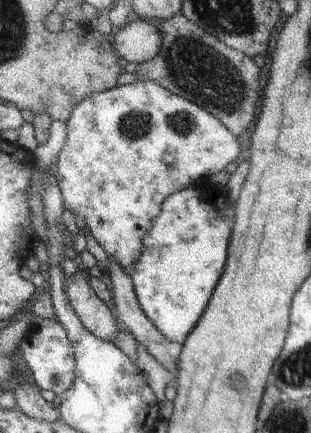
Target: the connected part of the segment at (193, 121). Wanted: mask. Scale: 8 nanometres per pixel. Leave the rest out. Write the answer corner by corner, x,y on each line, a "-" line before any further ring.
136,80
131,85
121,85
121,87
95,93
95,95
83,100
74,109
74,113
70,120
66,122
66,125
67,139
65,139
65,145
59,151
54,165
57,166
58,181
61,182
60,188
62,197
66,201
67,209
73,211
75,216
85,219
85,227
89,228
97,243
101,245
105,253
113,261
117,261
117,265
121,265
129,273
129,276
133,273
133,263
139,259
143,235
149,231
155,217
158,217
159,213
162,212
162,205
171,196
171,193
177,193
183,187
195,187
195,185
199,185
199,181
207,181
209,175
219,173
221,169
231,169
231,165
235,165
235,161
240,163
242,159
246,158
246,151
243,151
243,141
239,141
239,137
231,133
217,117
213,117
206,109
201,109
201,107
187,101
186,98
170,93
169,90
153,83
153,81

